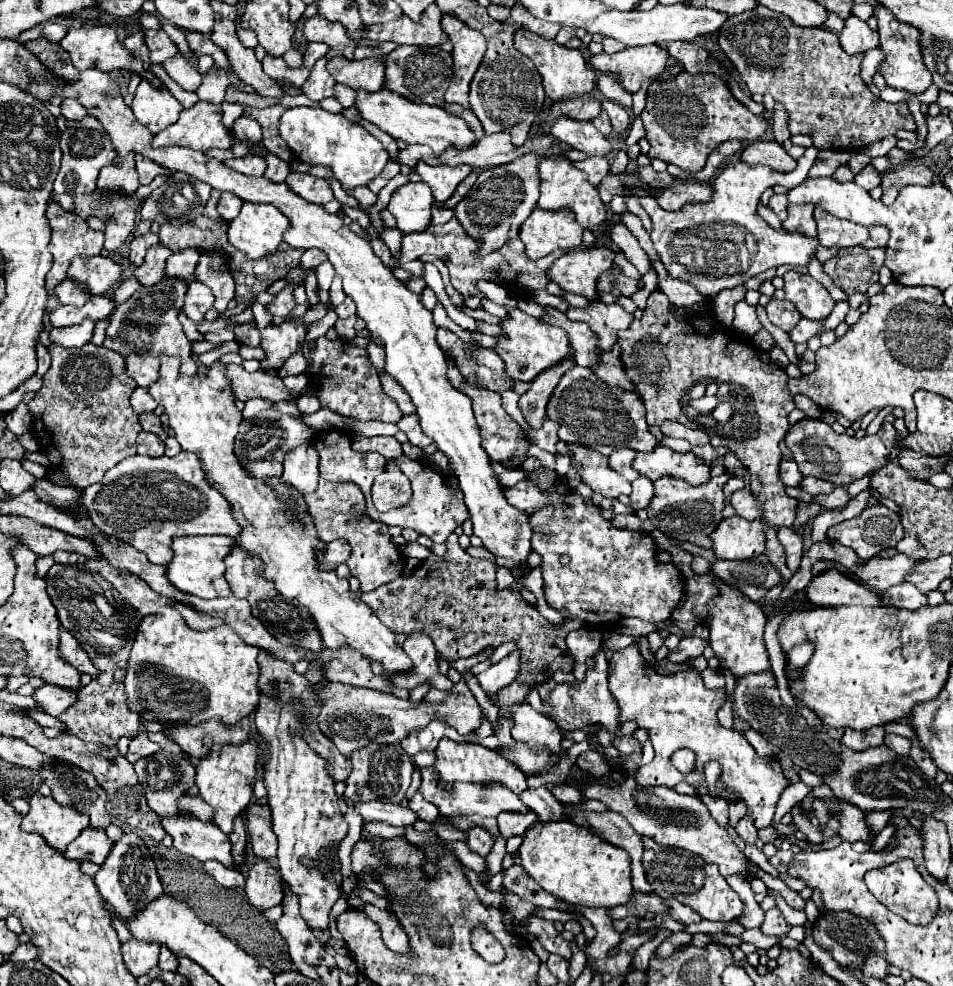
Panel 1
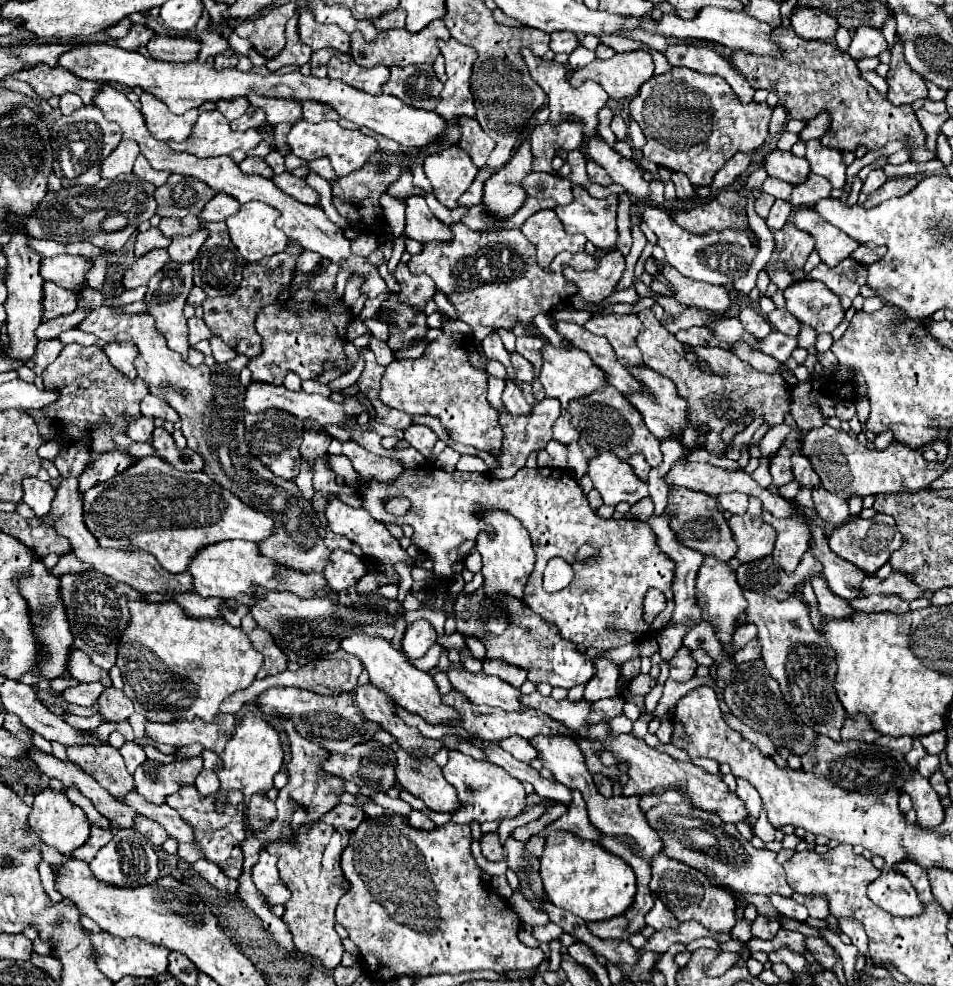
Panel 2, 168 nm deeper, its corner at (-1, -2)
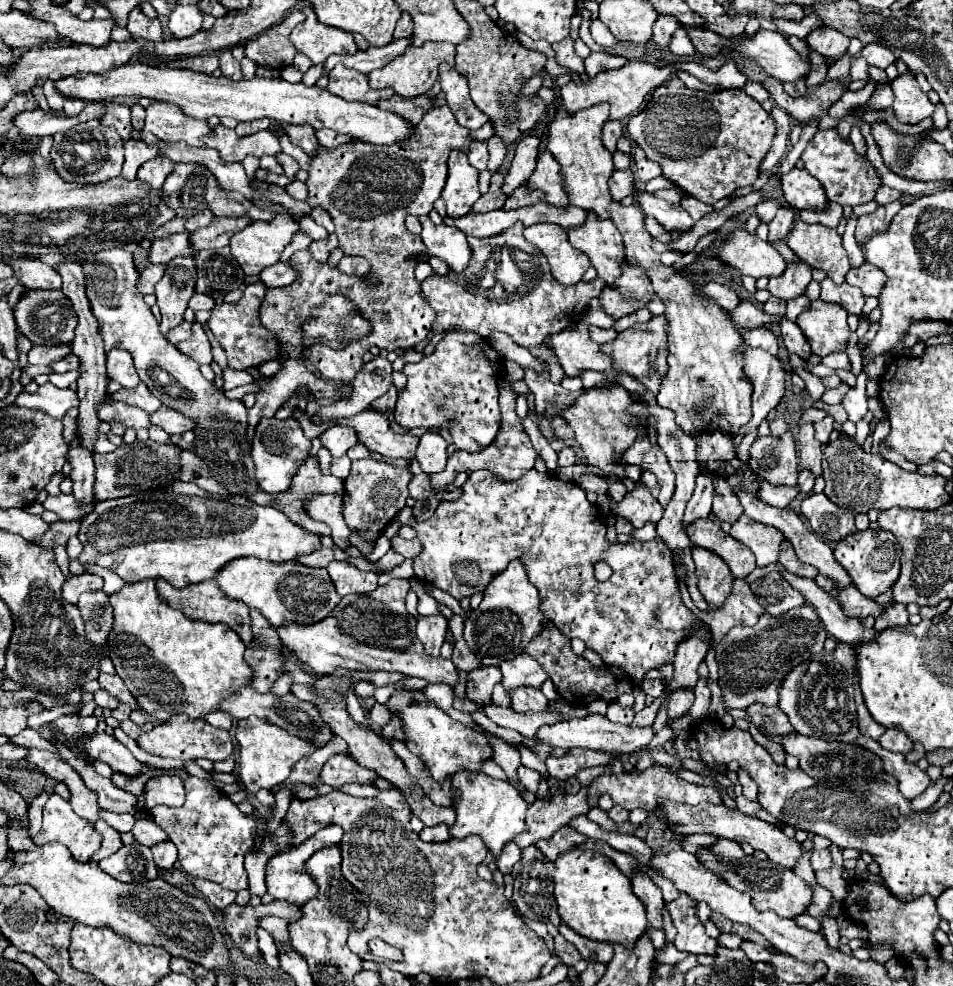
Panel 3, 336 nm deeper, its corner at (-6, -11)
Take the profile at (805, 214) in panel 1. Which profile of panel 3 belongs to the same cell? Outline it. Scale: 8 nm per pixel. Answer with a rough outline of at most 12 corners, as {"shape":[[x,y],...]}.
{"shape":[[788,264],[780,278],[770,278],[768,292],[782,300],[804,294],[812,268]]}

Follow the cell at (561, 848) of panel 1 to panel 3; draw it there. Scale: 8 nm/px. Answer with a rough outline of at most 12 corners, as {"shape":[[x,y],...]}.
{"shape":[[574,848],[554,866],[574,932],[632,948],[644,904],[608,856]]}

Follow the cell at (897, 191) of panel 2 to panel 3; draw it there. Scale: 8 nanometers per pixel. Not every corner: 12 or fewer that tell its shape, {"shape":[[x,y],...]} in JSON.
{"shape":[[896,200],[858,218],[856,242],[864,244],[874,232],[888,230],[902,208]]}

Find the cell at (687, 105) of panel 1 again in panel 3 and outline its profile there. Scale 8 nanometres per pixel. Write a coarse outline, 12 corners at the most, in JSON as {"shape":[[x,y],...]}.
{"shape":[[658,86],[626,128],[704,204],[752,186],[776,134],[742,88]]}

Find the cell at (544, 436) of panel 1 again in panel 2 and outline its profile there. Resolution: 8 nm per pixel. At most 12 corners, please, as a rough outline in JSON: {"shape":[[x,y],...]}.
{"shape":[[569,415],[561,417],[553,425],[553,439],[569,445],[579,439],[579,431],[569,425]]}

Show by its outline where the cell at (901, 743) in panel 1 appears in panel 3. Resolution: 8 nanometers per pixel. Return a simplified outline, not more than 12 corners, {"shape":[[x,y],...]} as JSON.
{"shape":[[896,728],[878,738],[882,748],[892,752],[912,750],[912,740]]}

